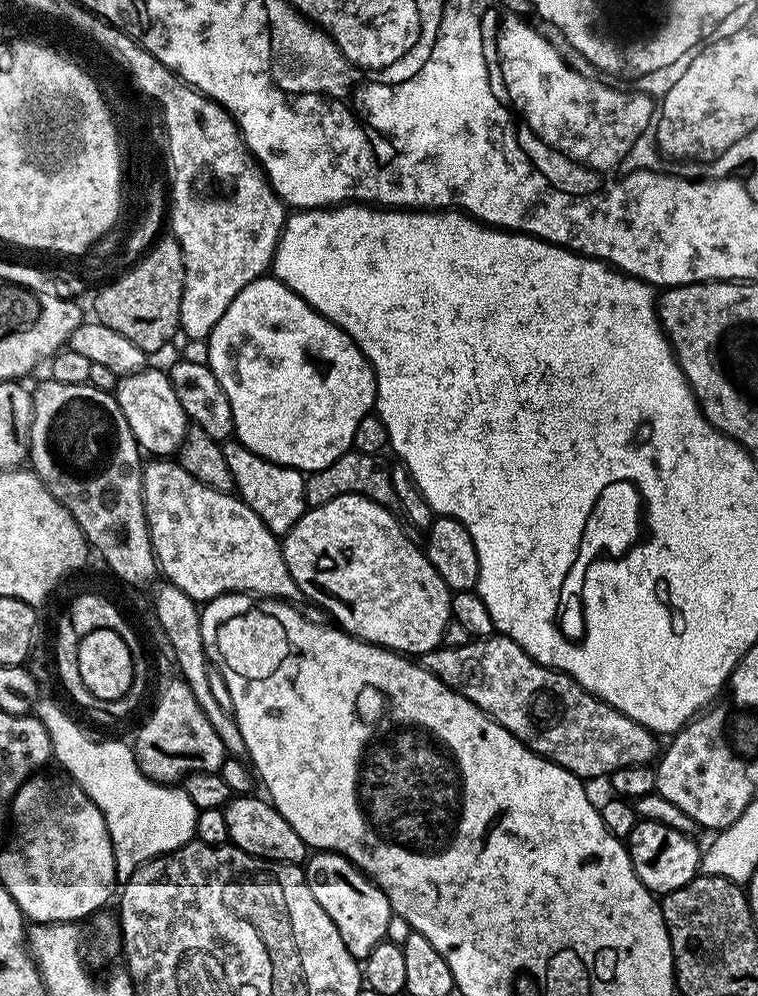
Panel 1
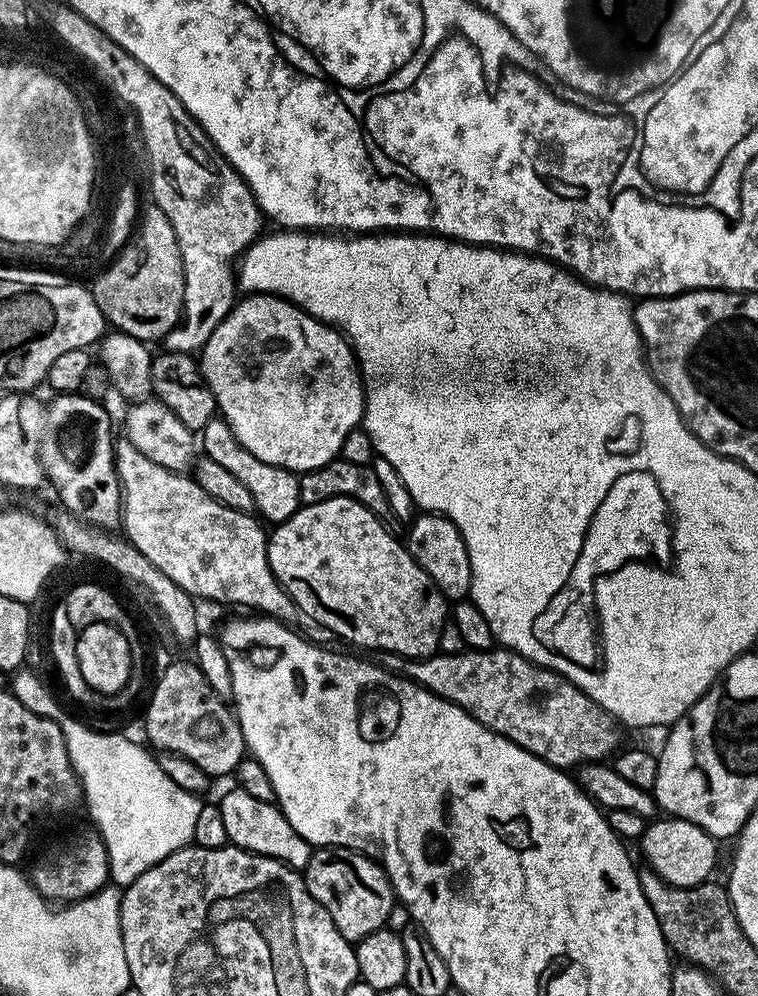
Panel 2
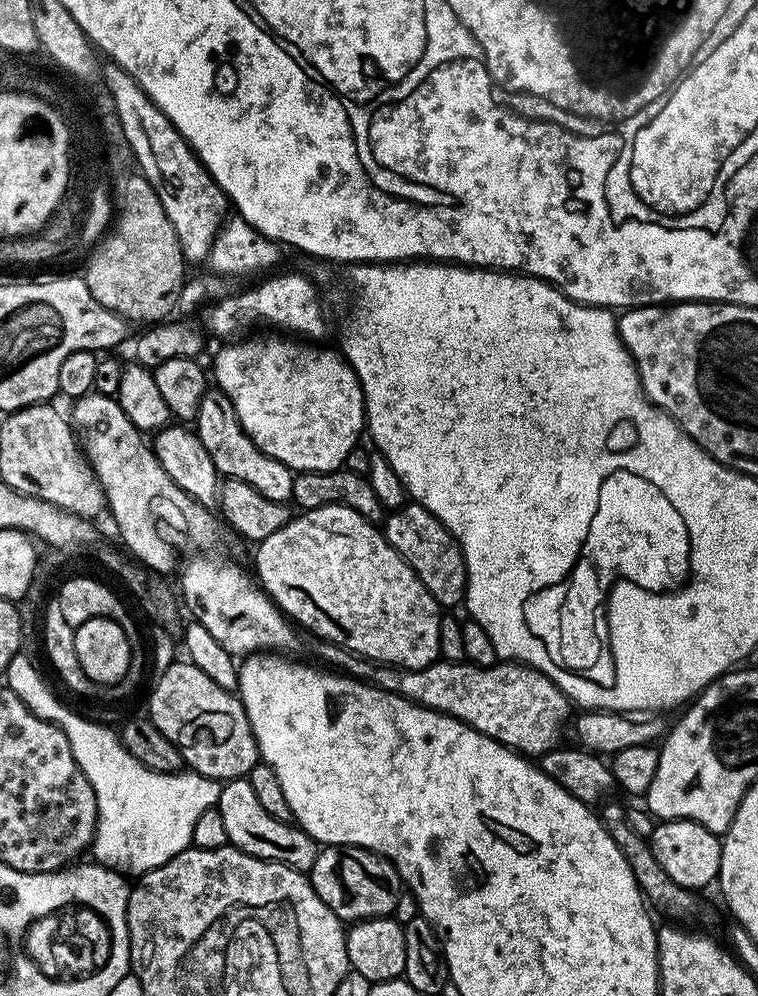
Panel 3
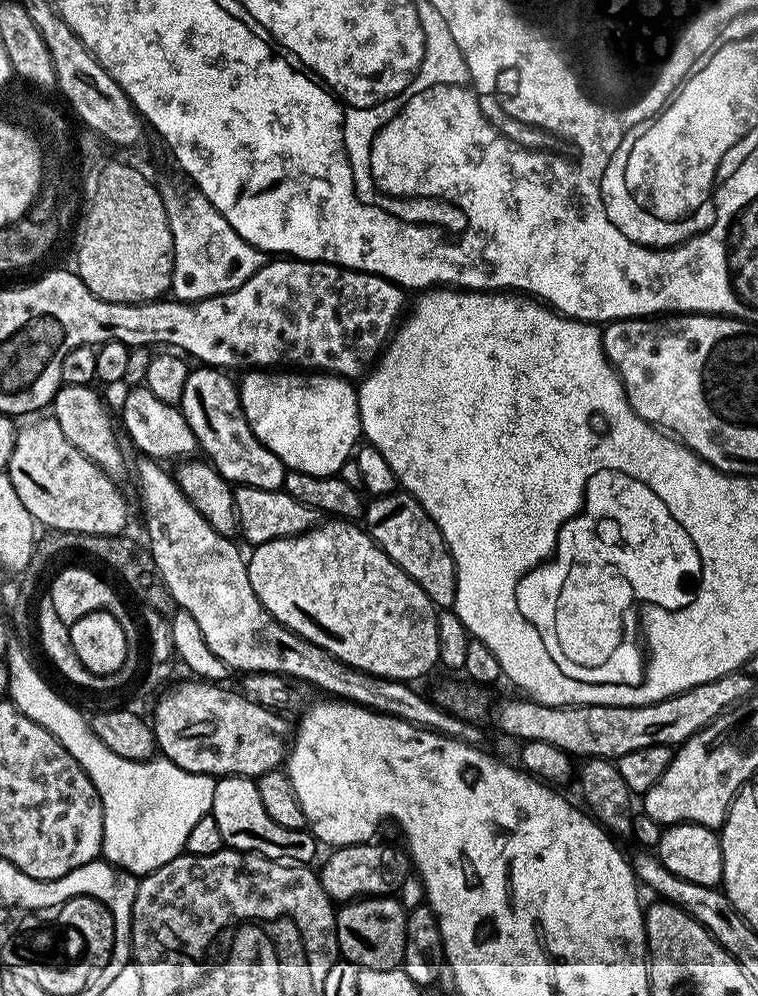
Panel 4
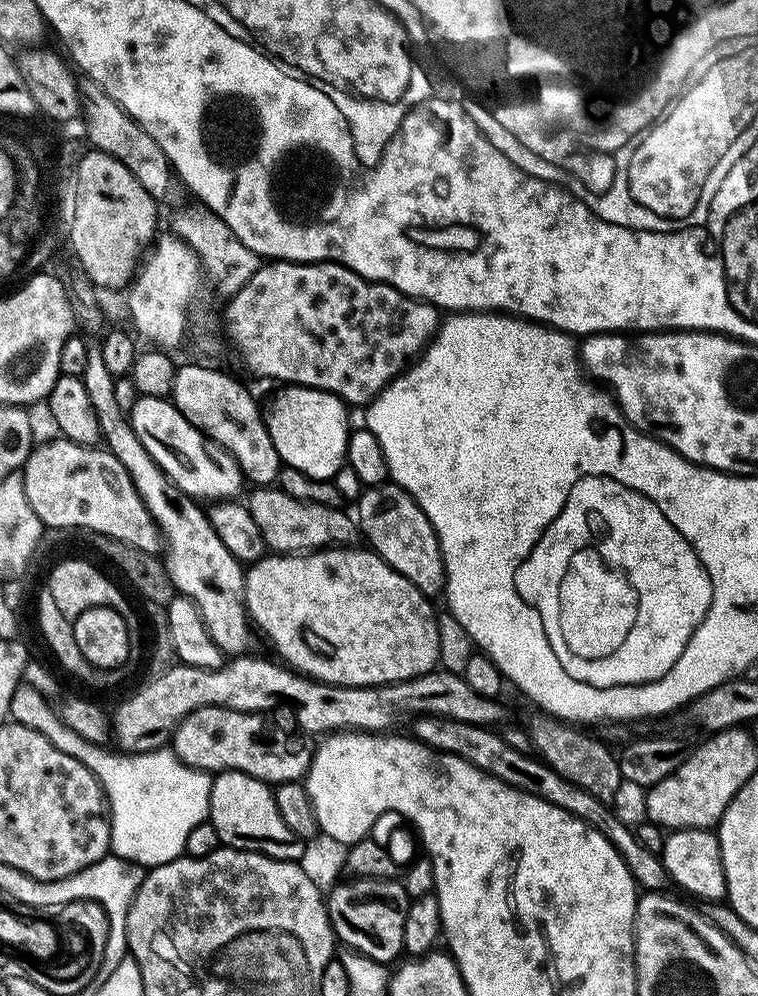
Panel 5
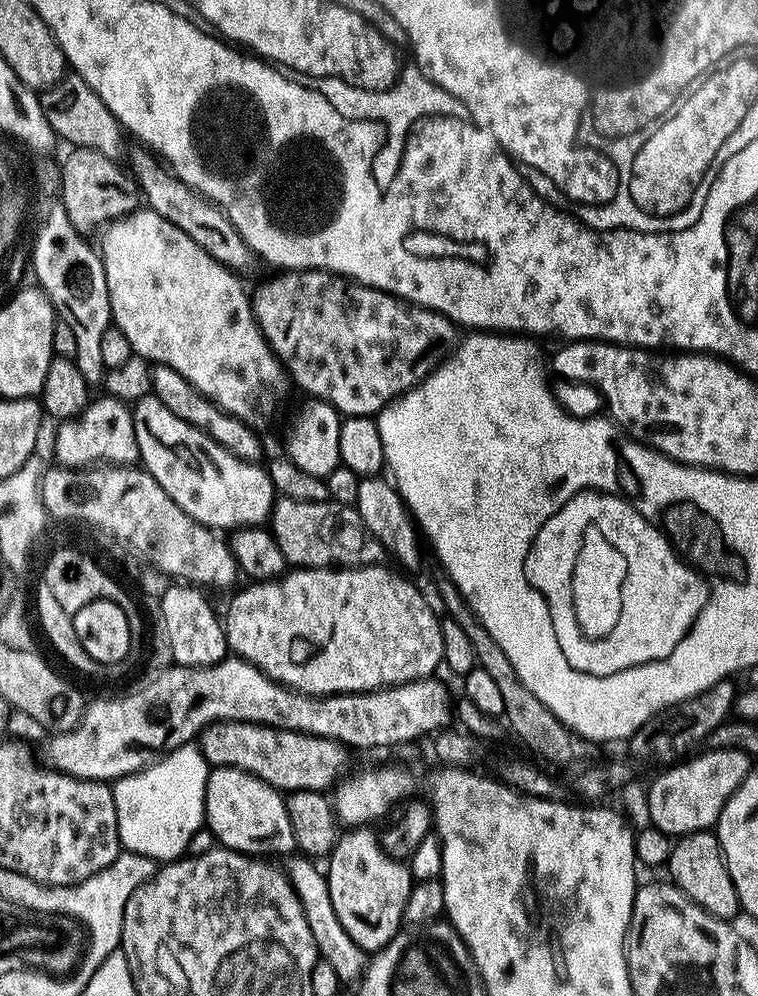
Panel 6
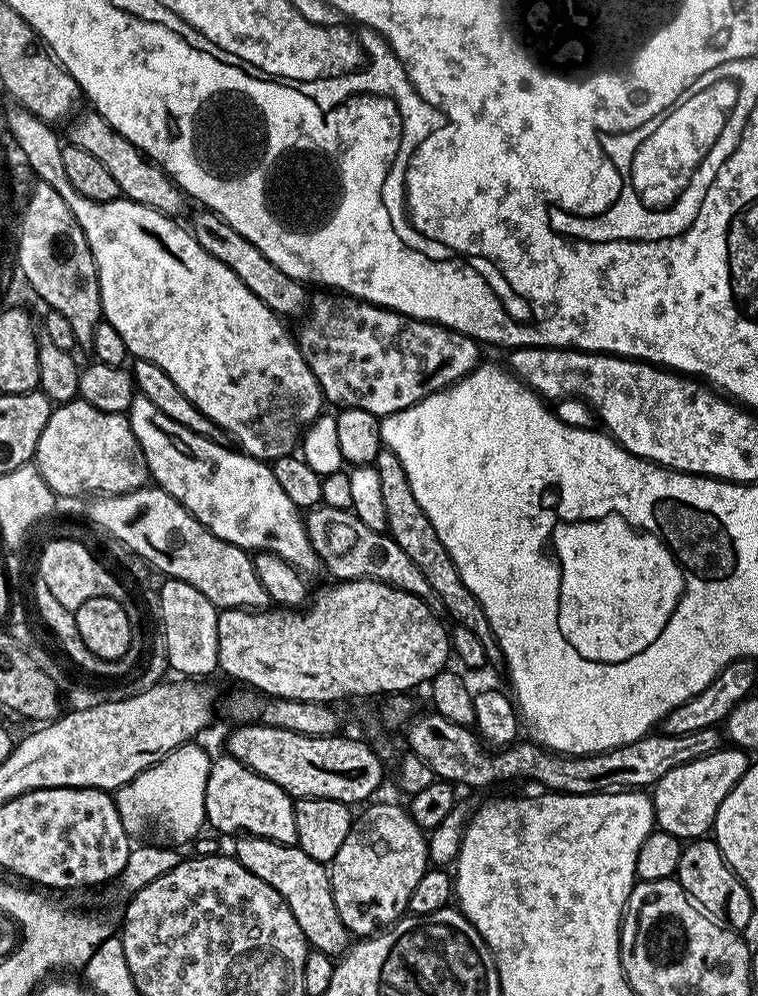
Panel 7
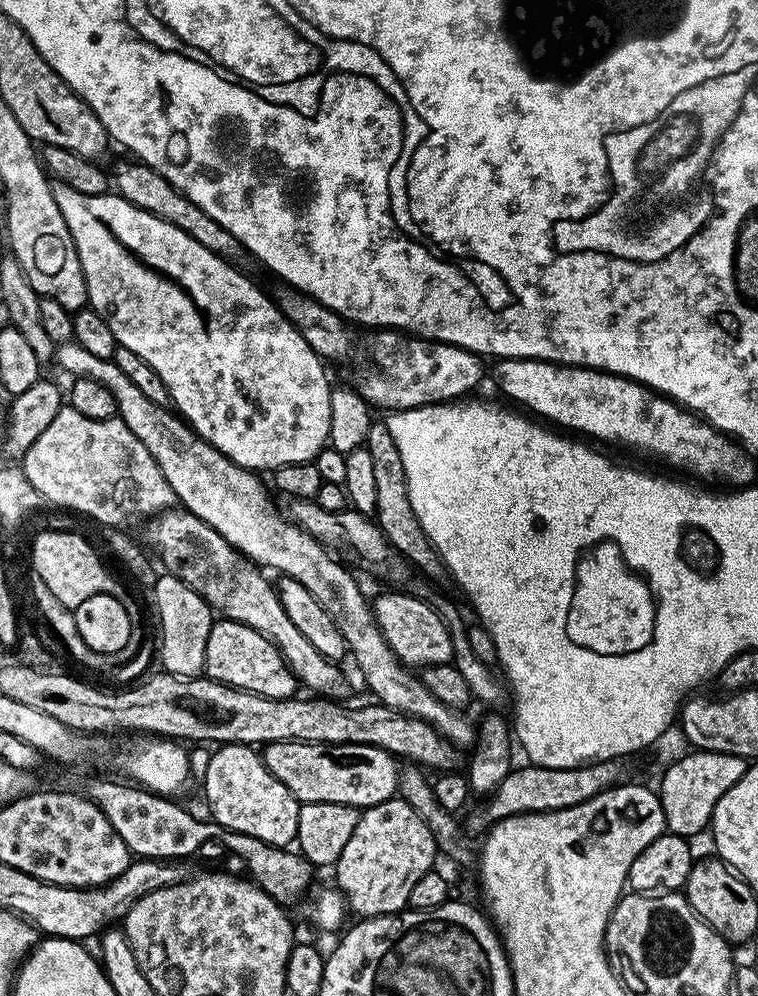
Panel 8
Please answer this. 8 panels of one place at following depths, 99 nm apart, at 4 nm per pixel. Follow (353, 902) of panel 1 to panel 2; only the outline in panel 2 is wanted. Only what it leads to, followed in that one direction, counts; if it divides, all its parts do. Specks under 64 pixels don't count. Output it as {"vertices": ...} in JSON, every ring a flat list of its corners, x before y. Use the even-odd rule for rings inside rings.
{"vertices":[[320,846,313,851,302,875,310,894,323,906,326,914,330,914,342,938,358,942,387,925,394,903,392,883,385,876,384,869,369,856,351,848]]}

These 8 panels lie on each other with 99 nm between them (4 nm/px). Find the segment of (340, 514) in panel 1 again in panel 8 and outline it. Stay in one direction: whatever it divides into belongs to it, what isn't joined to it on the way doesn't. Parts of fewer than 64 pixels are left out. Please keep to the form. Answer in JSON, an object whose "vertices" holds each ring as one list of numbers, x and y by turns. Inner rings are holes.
{"vertices":[[384,592,371,605,390,650,394,650,396,657,405,666,449,663,452,659,452,639,442,618,438,618,438,614,426,601,404,592],[217,619,210,630,210,638,206,638,206,658,204,659,203,675,210,680,217,680,231,688,241,688,271,700,287,700,297,695,298,681,295,674,288,668,283,654,276,648,273,641,262,635,258,630,240,621]]}

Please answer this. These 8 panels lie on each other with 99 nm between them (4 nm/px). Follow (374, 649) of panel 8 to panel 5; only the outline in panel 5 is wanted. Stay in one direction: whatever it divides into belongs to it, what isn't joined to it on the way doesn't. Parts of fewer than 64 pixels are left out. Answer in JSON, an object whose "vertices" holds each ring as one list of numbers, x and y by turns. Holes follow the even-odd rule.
{"vertices":[[140,396,130,413,132,429,138,434,138,442,146,446,146,454,154,458,154,462,167,476,179,486,182,491,191,496,197,502,219,502,239,497,240,487,246,484,240,467,234,462,234,458,224,448,220,448,213,440,203,436,187,418,181,414,172,403,171,399,162,396]]}

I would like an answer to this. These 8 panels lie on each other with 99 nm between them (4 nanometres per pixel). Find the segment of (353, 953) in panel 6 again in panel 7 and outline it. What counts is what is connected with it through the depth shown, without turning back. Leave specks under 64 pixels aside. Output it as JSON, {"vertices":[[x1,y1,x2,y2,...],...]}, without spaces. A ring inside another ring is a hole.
{"vertices":[[241,835,234,849,234,855,250,874,258,874,262,882,270,882,278,894,290,906,290,914,294,914,294,922,302,926,302,934,309,945,317,952,325,952,327,956,339,958,350,947,348,927,338,918,338,906,334,906,332,893,332,877,325,865,319,864,310,854,306,854,296,844,280,844,276,840,267,840,265,836]]}

